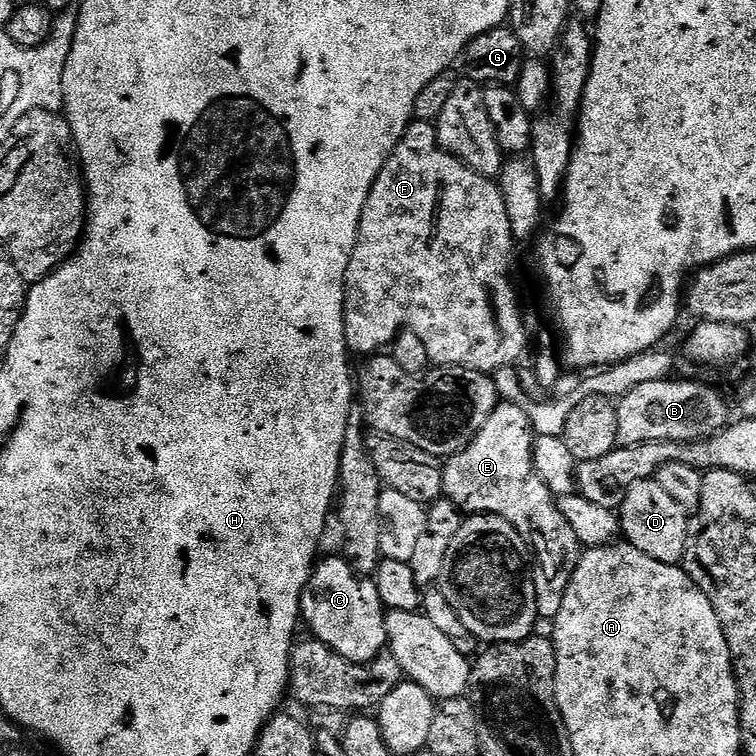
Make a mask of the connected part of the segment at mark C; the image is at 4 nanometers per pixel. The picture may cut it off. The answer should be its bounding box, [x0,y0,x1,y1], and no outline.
[300,555,388,666]

